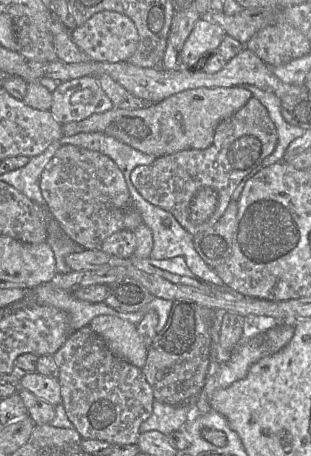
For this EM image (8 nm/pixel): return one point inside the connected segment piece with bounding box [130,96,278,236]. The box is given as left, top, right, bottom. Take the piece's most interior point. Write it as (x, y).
(195, 185)

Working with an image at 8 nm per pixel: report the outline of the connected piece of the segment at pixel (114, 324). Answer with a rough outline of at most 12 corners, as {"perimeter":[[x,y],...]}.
{"perimeter":[[100,315],[88,326],[138,368],[148,348],[136,325]]}

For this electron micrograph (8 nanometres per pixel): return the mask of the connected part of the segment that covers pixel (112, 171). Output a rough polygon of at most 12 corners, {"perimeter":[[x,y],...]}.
{"perimeter":[[62,145],[40,188],[86,250],[124,229],[131,196],[101,152]]}

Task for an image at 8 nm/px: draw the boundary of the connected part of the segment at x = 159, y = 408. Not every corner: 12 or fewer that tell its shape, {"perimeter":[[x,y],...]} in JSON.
{"perimeter":[[154,400],[140,432],[165,435],[183,429],[193,403],[169,405]]}

